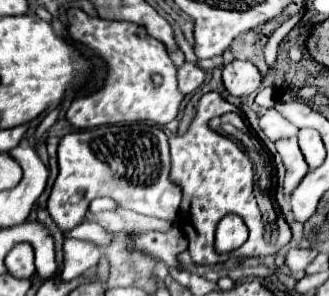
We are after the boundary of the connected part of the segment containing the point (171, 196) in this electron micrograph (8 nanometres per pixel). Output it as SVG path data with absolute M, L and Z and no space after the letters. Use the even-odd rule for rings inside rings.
M136 122L70 132L58 144L58 168L60 172L48 200L48 212L60 230L80 224L88 204L98 196L108 196L116 200L120 208L138 214L170 222L176 220L182 192L180 186L170 180L168 136L154 124Z

